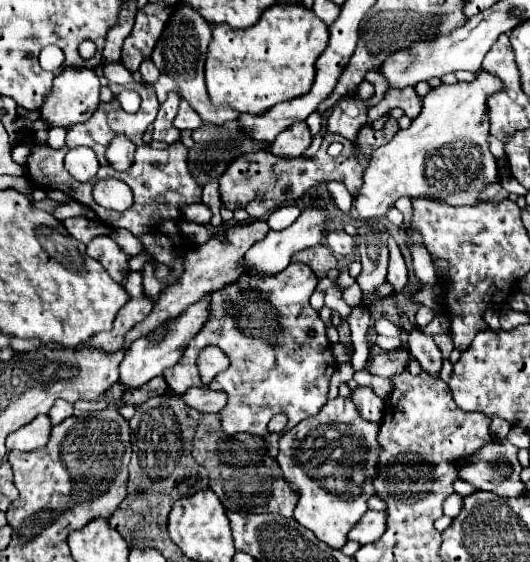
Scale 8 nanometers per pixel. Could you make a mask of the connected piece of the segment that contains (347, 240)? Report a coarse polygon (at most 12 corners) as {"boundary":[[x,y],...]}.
{"boundary":[[327,230],[333,254],[349,256],[355,240],[343,230]]}

